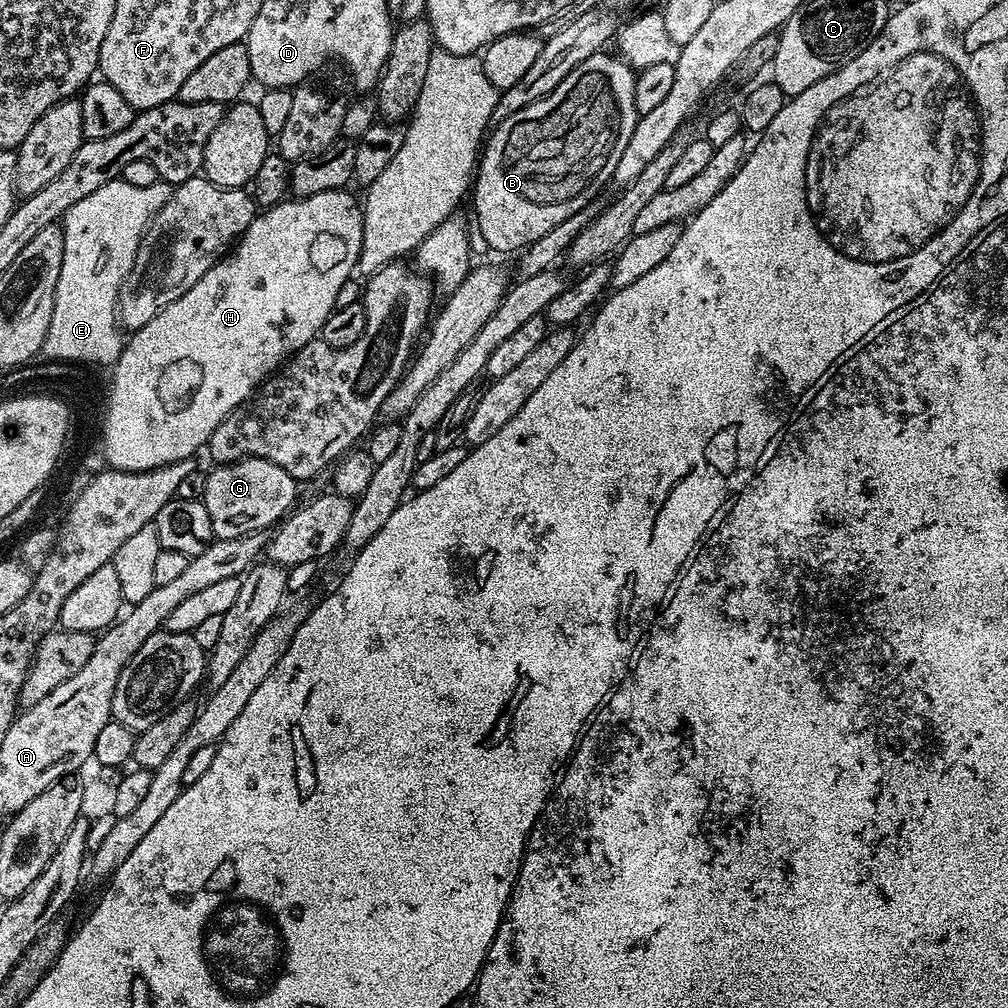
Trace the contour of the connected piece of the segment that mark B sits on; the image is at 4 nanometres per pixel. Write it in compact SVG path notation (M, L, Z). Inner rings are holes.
M601 50L590 58L586 58L586 62L574 66L574 70L570 70L570 74L566 74L566 78L562 78L562 82L558 82L558 86L554 86L554 90L550 94L546 94L538 102L518 110L518 114L510 114L510 118L506 118L501 124L497 124L491 129L478 156L478 171L474 176L474 193L471 195L470 201L472 200L473 206L476 207L475 227L482 234L482 238L486 238L488 247L493 253L496 251L516 254L529 248L531 244L538 242L538 238L542 238L542 234L554 230L554 226L558 226L558 222L566 222L566 218L570 218L570 214L578 214L578 210L582 210L591 200L595 200L601 195L599 192L604 187L609 187L614 170L618 166L618 158L622 158L622 150L626 150L626 142L630 142L630 134L634 134L638 113L634 102L636 72L631 66L625 64L619 55L607 56L606 53L607 51Z

